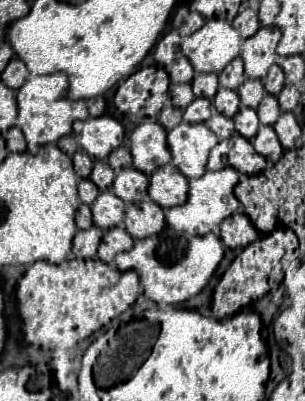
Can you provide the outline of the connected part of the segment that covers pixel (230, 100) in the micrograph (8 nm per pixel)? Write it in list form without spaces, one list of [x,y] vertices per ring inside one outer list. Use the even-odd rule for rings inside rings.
[[[218,89],[216,97],[214,97],[214,109],[226,117],[234,117],[234,113],[238,111],[240,101],[238,101],[238,93],[232,89]]]

